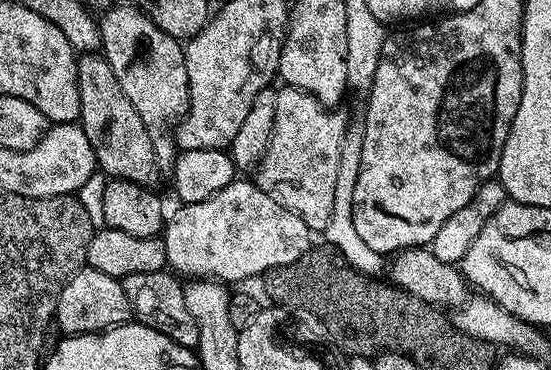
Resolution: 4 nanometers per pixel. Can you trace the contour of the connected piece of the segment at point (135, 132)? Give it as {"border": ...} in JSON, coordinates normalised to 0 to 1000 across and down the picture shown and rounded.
{"border":[[[149,143],[140,159],[140,214],[147,273],[143,335],[176,411],[181,468],[205,486],[276,505],[289,462],[281,400],[274,400],[274,368],[260,324],[252,324],[252,303],[245,303],[245,281],[238,281],[230,249],[216,238],[216,216],[209,195],[201,195],[201,173],[194,173],[189,143]]]}

